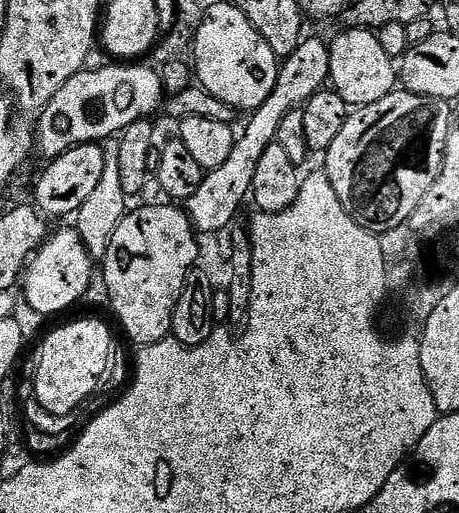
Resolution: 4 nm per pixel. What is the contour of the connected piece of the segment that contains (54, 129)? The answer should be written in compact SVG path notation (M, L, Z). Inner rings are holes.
M112 64L116 66L100 66L97 70L85 68L72 79L66 80L66 84L58 89L56 95L38 114L40 123L36 126L36 138L40 141L40 150L45 154L45 159L51 160L71 148L80 146L84 142L96 142L108 140L119 135L128 125L135 121L151 119L152 113L163 104L166 99L166 91L161 75L151 70L144 64Z

